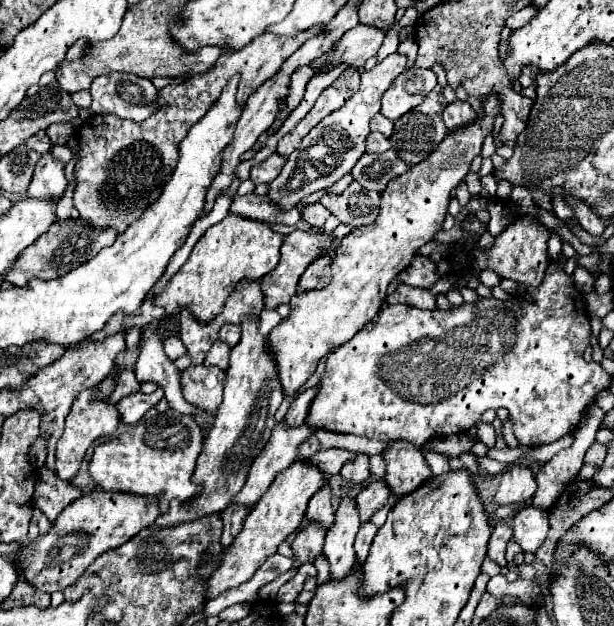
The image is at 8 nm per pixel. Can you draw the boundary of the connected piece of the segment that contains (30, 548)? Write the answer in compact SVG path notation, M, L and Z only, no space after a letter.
M105 490L83 494L59 514L47 536L37 538L23 548L23 556L19 554L21 572L33 586L37 586L37 590L49 594L55 590L65 590L89 568L89 564L95 562L97 556L111 548L123 546L137 532L151 526L157 516L157 498L141 498L121 492L109 494Z

